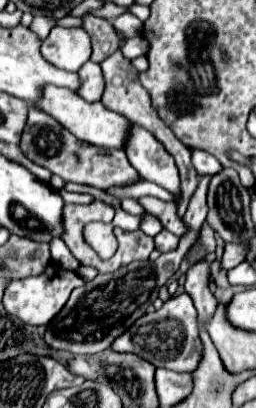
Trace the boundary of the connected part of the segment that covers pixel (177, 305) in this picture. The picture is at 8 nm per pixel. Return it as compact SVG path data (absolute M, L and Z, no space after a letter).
M188 293L176 295L168 303L164 303L164 307L160 311L146 313L112 343L112 349L120 351L120 353L124 353L124 351L136 353L142 359L150 361L154 367L164 367L164 369L172 369L172 371L176 369L176 371L184 371L184 373L194 371L200 361L202 343L198 337L196 309L194 309L192 297L188 297Z

